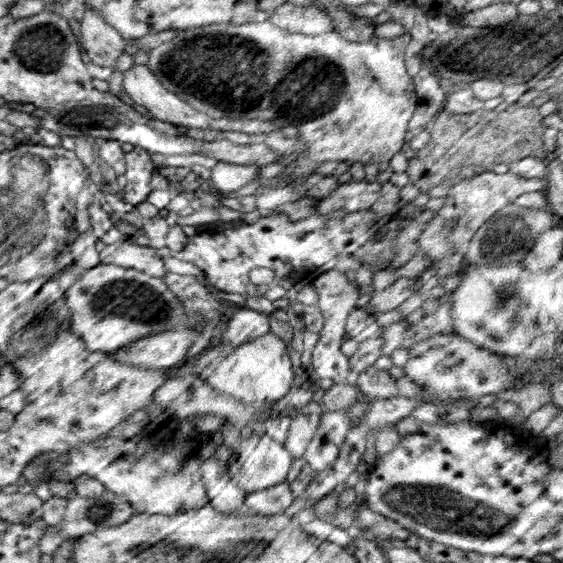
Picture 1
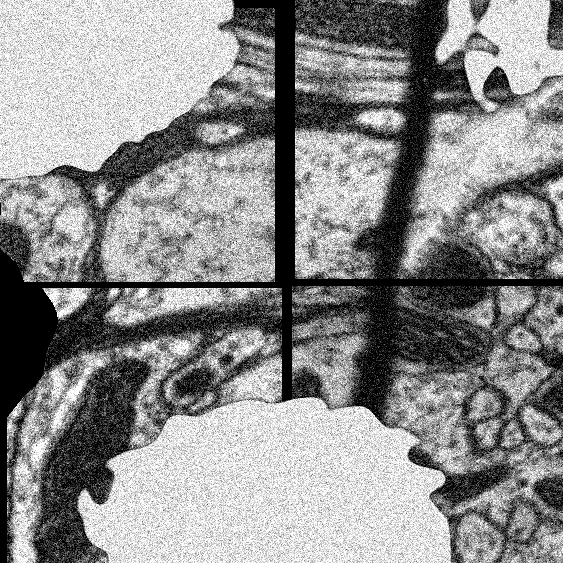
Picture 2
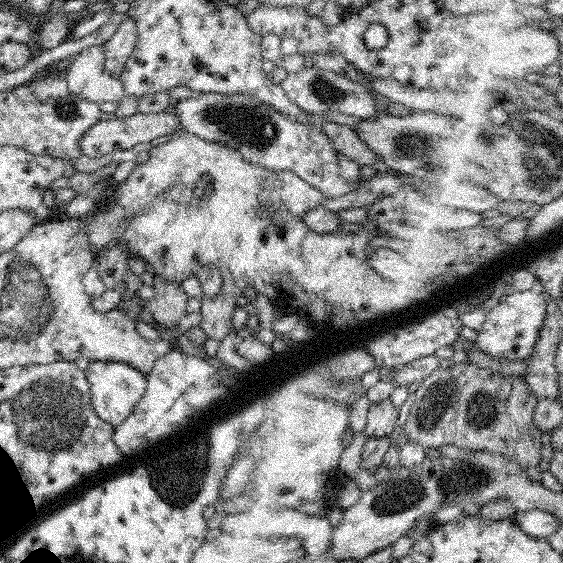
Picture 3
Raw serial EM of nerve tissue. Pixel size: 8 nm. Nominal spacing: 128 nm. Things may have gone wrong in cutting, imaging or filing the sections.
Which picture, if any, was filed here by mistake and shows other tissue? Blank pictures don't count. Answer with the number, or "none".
2

